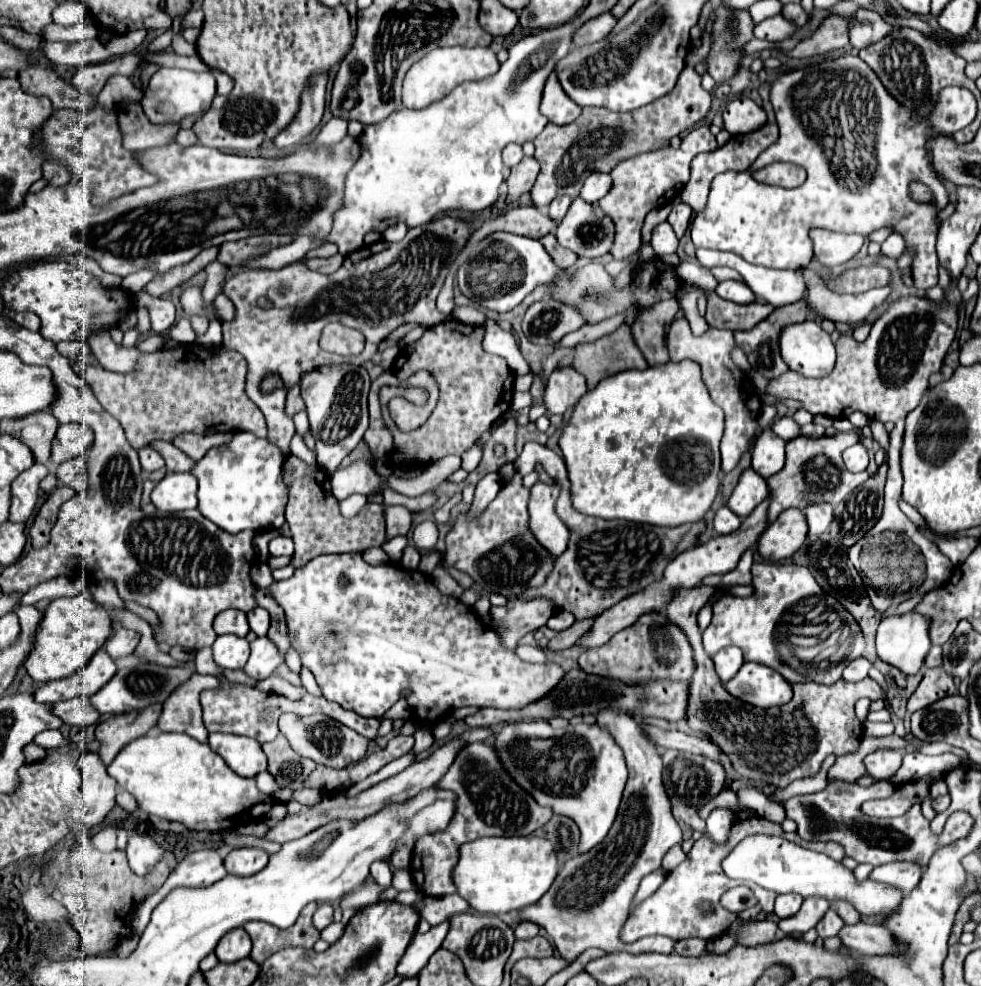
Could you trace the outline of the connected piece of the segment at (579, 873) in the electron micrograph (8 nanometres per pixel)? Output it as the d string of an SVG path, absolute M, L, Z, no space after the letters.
M604 708L596 718L600 726L610 730L618 746L624 750L630 772L618 816L604 842L590 852L568 860L550 890L536 904L520 910L520 916L542 926L566 962L574 962L588 948L600 948L608 954L670 954L674 950L674 940L666 936L648 936L632 944L620 940L626 922L624 910L630 908L640 880L658 870L664 854L682 840L682 830L670 812L670 800L662 786L662 756L658 746L654 746L642 730L640 722L626 710Z

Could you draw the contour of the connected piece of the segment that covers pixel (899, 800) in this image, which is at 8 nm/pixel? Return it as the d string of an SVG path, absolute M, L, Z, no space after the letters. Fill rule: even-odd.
M904 782L896 786L894 794L890 798L878 800L878 802L865 802L862 810L870 816L882 816L882 818L894 818L902 816L910 810L912 804L922 802L928 794L928 786L922 786L918 782Z

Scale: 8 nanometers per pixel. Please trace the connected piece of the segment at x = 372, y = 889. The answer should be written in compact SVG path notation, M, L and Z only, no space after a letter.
M366 882L358 890L342 898L342 908L364 908L368 904L374 904L380 898L380 894L382 894L382 888L376 882Z

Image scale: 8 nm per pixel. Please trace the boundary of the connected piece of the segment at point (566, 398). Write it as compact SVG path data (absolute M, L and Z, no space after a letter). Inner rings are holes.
M572 366L556 368L546 386L544 404L550 414L564 414L586 394L586 378Z

